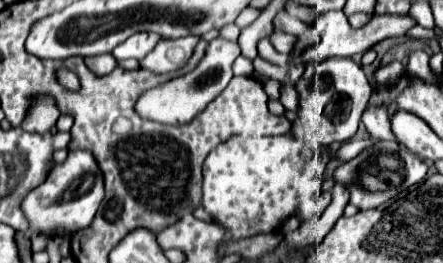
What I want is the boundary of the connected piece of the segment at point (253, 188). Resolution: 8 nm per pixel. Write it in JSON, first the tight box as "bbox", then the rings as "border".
{"bbox":[201,58,371,238],"border":[[[329,58],[323,62],[307,64],[303,76],[297,82],[299,106],[295,110],[297,118],[291,122],[291,130],[281,136],[231,136],[229,142],[219,144],[203,162],[203,194],[201,206],[213,216],[213,222],[231,230],[235,238],[249,238],[263,232],[273,232],[283,226],[295,212],[303,198],[313,196],[321,190],[323,176],[317,176],[315,148],[333,142],[347,142],[359,126],[361,114],[369,104],[371,86],[361,70],[351,58]]]}

